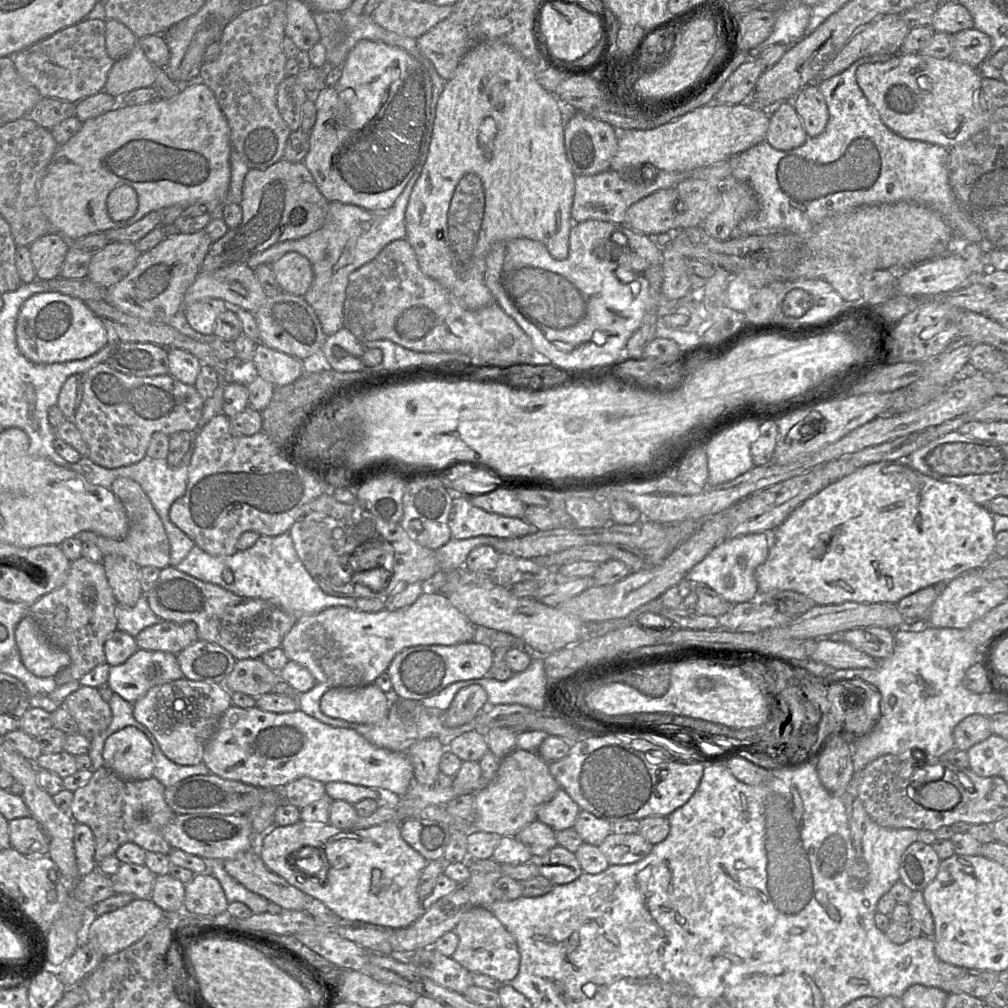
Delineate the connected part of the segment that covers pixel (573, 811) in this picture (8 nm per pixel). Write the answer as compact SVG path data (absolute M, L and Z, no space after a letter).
M560 788L551 799L538 807L536 819L557 832L573 828L580 810L578 804Z

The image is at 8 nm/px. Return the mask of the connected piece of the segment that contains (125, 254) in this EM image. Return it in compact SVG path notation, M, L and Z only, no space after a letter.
M109 242L92 254L87 278L105 288L111 287L133 269L141 254L135 243Z

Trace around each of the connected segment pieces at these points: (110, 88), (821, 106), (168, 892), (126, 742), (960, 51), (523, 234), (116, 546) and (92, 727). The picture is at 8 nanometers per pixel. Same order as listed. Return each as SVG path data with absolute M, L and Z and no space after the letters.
M136 45L127 55L114 61L103 90L121 98L130 91L152 87L154 80L154 65Z
M816 83L803 87L792 103L809 137L823 133L829 120L829 111L825 97Z
M170 874L156 876L150 899L166 914L180 914L183 910L185 884Z
M132 726L106 739L103 760L104 767L127 780L145 780L153 776L153 746L144 733Z
M971 28L952 34L951 45L950 58L973 68L979 68L989 57L992 42L987 34Z
M502 42L479 44L463 57L453 77L445 82L445 87L438 98L427 159L406 207L406 239L415 251L422 272L449 290L469 309L480 309L494 303L494 298L485 285L484 275L486 257L496 243L527 238L544 244L554 259L564 260L569 253L569 234L574 225L571 218L571 208L576 175L567 160L564 146L567 107L553 93L546 91L537 82L537 70L538 68L534 63Z
M119 477L110 490L122 503L128 518L128 532L123 539L115 540L92 531L83 531L76 537L82 542L93 542L103 556L116 554L129 558L140 568L150 566L163 569L170 565L170 544L160 516L142 487L132 479Z
M81 686L64 701L63 707L75 720L79 734L92 740L105 731L112 721L112 711L95 687Z

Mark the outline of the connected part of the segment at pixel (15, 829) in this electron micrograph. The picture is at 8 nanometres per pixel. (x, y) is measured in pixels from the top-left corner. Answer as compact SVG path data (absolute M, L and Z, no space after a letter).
M33 817L9 821L9 837L11 847L28 858L43 857L49 853L48 836Z

